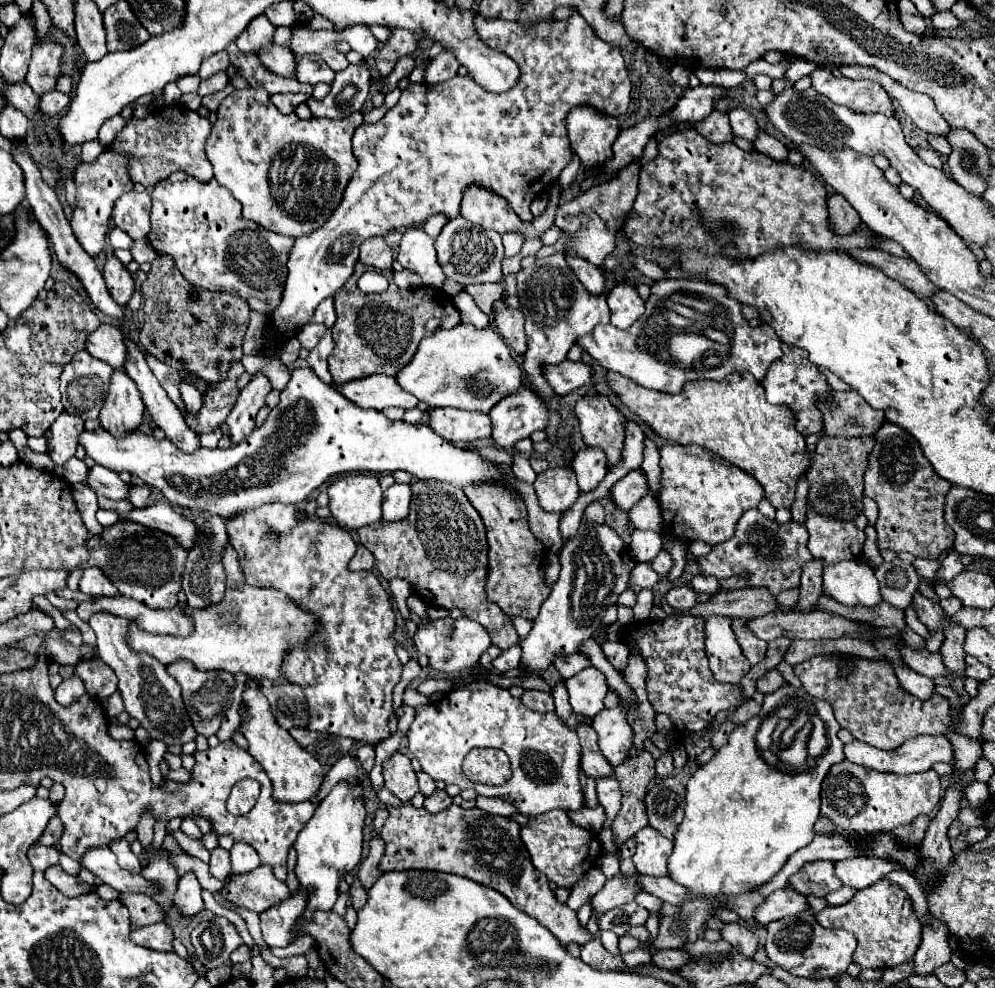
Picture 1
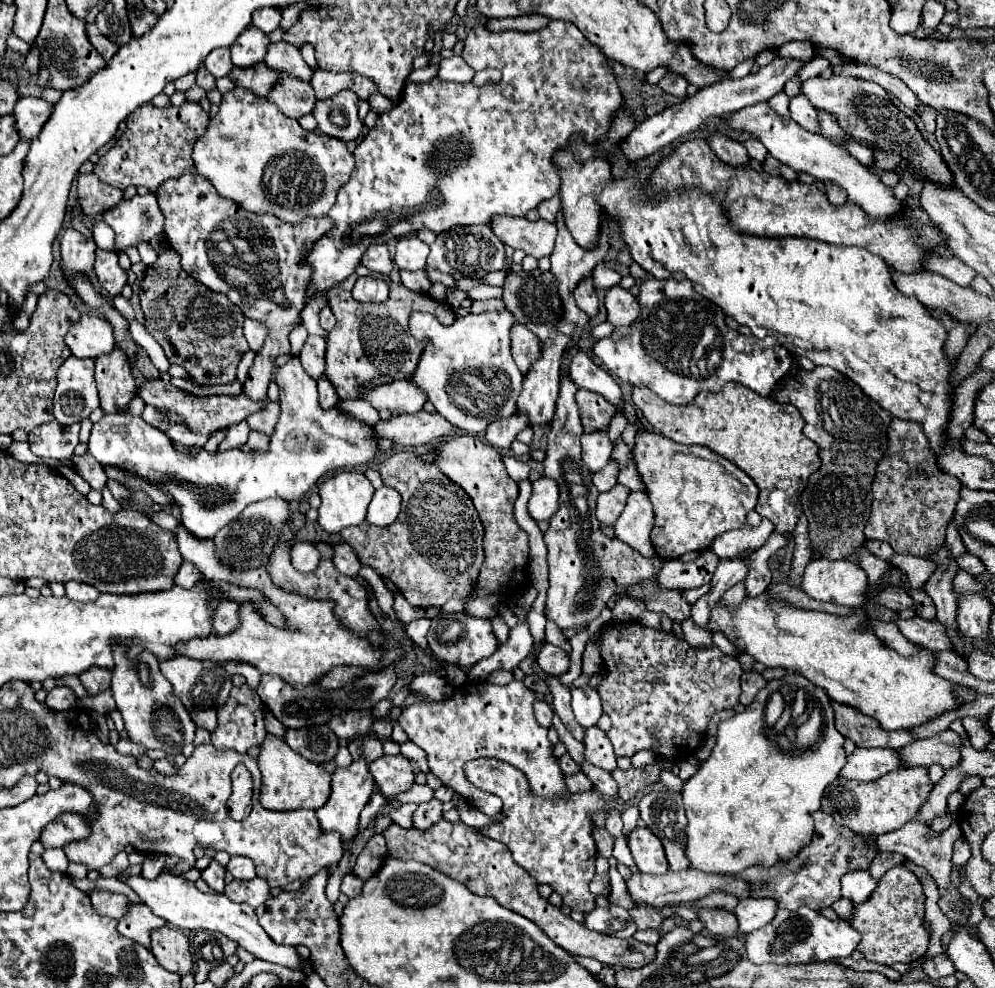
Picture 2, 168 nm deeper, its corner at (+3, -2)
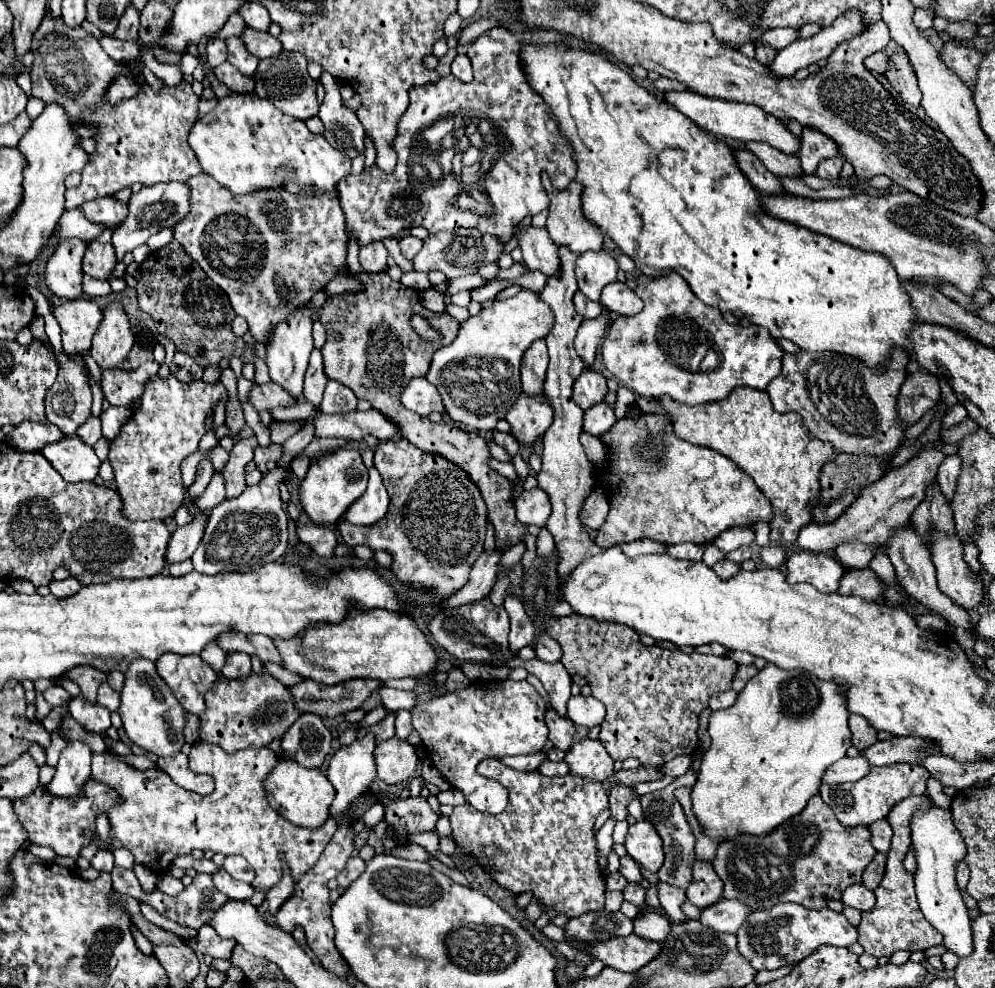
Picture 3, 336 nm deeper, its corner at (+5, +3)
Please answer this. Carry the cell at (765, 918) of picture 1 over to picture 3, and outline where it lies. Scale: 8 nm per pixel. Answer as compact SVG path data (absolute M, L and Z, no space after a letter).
M722 898L720 902L702 908L698 920L700 920L704 926L708 926L710 930L736 934L736 930L740 928L740 924L746 920L748 914L750 914L750 910L748 910L748 906L744 906L742 902Z

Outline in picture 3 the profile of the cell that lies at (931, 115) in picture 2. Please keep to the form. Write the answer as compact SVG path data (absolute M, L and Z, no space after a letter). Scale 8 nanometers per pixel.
M896 52L894 56L890 56L886 78L890 80L892 88L900 94L902 100L906 100L912 106L920 106L920 90L916 74L904 52Z

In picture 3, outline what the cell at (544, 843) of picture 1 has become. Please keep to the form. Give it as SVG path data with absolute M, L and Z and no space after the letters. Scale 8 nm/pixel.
M494 758L482 760L478 766L478 774L494 778L502 786L506 786L510 792L510 800L506 810L498 816L480 814L480 810L472 810L472 806L456 806L450 816L450 824L452 838L458 848L464 854L472 856L500 888L516 896L532 892L544 910L554 910L558 914L566 914L568 918L604 910L606 880L596 858L596 838L592 832L596 816L604 808L608 808L608 794L604 786L598 782L584 780L580 776L548 778L540 772L514 770Z

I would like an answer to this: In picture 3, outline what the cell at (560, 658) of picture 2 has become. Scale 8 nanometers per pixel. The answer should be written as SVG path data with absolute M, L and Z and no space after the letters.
M546 632L536 638L534 650L536 650L536 658L540 658L544 662L558 662L560 656L562 656L560 644L556 640L552 640Z

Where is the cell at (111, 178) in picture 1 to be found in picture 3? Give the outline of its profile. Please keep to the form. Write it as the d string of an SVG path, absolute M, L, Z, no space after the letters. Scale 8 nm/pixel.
M64 240L50 256L44 280L52 294L58 298L76 300L82 296L82 258L84 258L86 242L82 240Z

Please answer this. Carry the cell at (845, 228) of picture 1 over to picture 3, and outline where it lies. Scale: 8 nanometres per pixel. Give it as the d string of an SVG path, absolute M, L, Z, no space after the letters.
M826 158L824 162L818 164L814 176L818 176L818 178L838 178L842 164L844 164L842 158Z

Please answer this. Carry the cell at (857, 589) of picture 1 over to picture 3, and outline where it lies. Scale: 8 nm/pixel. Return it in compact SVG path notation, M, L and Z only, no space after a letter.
M794 552L786 560L786 580L790 584L808 582L818 592L836 592L844 568L828 554Z

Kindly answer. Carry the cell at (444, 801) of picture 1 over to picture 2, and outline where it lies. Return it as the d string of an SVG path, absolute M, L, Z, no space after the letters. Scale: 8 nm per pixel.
M432 799L428 803L418 805L416 813L414 813L414 827L418 829L428 829L434 823L438 823L442 819L442 801Z

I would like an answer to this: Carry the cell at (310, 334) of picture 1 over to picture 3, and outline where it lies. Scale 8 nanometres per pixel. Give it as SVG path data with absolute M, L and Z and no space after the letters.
M312 350L310 356L310 366L306 370L306 380L304 380L304 398L318 406L322 402L322 394L324 394L324 386L326 386L326 374L324 374L324 366L322 366L322 354L320 350Z

